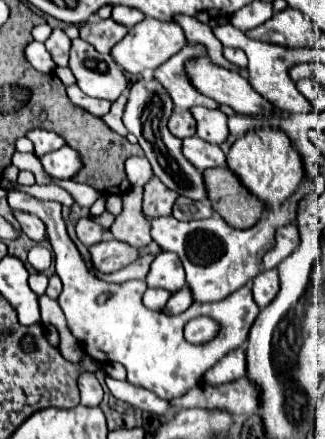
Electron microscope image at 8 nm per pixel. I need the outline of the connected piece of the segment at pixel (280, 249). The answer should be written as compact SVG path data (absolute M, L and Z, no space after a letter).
M287 224L283 228L277 230L277 244L271 252L267 252L267 256L263 258L263 266L265 268L277 268L277 264L287 258L291 252L295 252L299 246L299 232L295 224Z

